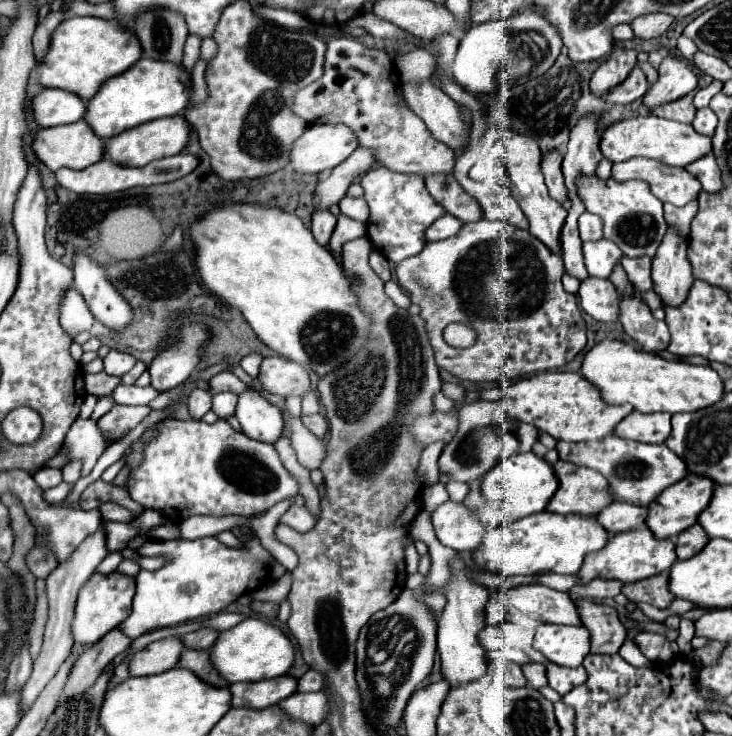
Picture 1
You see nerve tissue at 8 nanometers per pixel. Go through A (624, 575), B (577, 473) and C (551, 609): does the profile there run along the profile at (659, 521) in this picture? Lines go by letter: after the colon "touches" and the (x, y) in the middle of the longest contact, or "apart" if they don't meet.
A: touches (657, 537)
B: apart
C: apart

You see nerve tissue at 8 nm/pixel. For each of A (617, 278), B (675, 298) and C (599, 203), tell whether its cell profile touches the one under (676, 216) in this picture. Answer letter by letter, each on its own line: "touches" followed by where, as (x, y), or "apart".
A: apart
B: touches (676, 230)
C: touches (663, 214)

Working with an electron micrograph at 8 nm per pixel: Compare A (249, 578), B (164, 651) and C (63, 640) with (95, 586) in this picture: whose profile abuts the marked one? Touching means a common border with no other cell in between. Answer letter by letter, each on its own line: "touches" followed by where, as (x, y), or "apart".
A: touches (131, 603)
B: apart
C: touches (75, 605)

